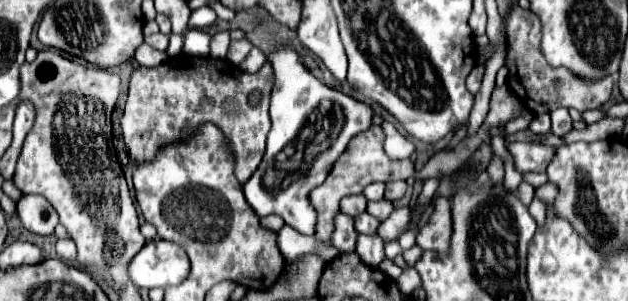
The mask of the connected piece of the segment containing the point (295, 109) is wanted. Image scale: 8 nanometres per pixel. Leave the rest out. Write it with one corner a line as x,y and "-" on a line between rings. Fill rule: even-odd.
275,43
273,49
267,53
267,61
271,63
275,71
275,83
271,91
273,127
267,137
267,151
261,165
251,175
251,179
243,185
245,199
259,217
275,213
275,215
281,215
285,223
297,229
299,233
315,235
317,211
309,201
309,193
325,181
329,169
333,167
337,157
345,151
349,139
371,125
373,113
369,105
323,85
305,67
297,49
291,45
-
321,101
331,101
339,105
339,133
333,139
331,137
327,139
303,137
303,131
309,127
311,119
319,111

